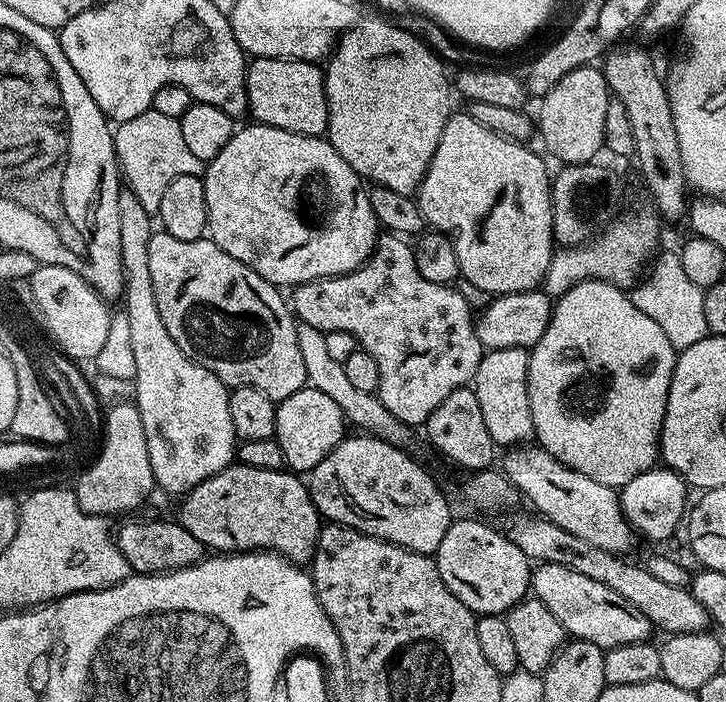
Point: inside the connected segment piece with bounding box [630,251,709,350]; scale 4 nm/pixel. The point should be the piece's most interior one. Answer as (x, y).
(667, 296)

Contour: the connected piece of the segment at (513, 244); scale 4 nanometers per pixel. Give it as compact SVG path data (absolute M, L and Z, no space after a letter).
M457 111L446 122L438 150L434 150L434 158L420 184L418 205L425 221L436 230L456 228L454 243L461 277L480 292L492 292L488 294L493 297L535 292L550 270L554 251L550 172L548 176L545 157L528 147L527 143L519 144L494 134L494 130L486 130L486 126L474 122L467 111Z

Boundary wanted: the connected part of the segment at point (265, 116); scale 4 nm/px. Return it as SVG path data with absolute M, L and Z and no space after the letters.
M256 58L248 65L246 78L248 112L257 124L290 130L303 136L324 136L328 131L328 107L324 68L310 60Z

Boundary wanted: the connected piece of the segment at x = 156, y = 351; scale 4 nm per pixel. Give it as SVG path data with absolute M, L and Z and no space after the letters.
M129 188L121 189L118 208L124 276L122 300L126 302L124 322L129 327L136 370L134 403L146 433L155 485L170 494L184 496L206 478L229 467L235 459L238 437L231 421L230 390L212 371L190 359L174 342L162 322L150 275L149 240L154 231L152 216Z

